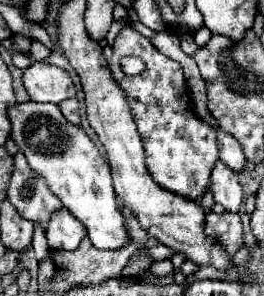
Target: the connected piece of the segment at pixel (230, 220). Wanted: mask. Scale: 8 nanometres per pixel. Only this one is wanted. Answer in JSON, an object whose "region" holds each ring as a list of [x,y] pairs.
{"region":[[[207,213],[207,235],[223,241],[227,251],[235,255],[243,245],[243,225],[237,213]]]}

